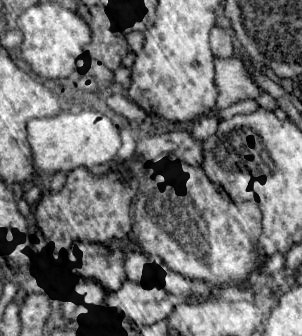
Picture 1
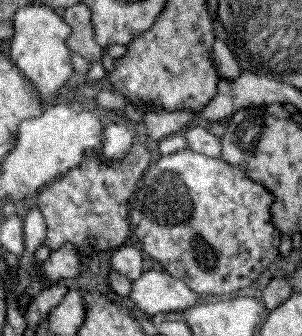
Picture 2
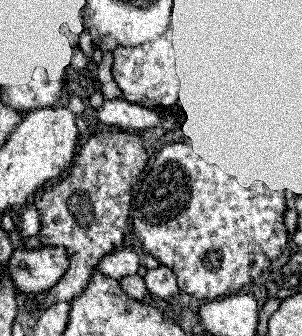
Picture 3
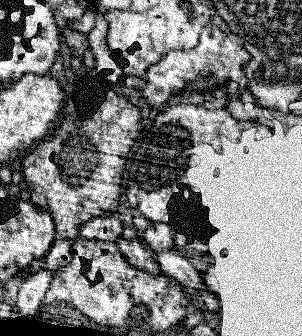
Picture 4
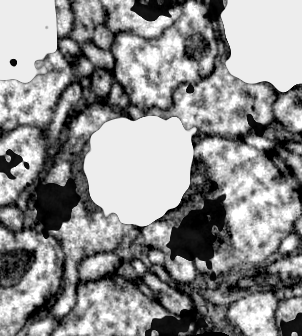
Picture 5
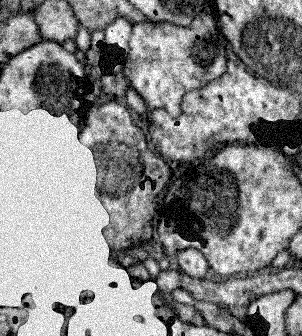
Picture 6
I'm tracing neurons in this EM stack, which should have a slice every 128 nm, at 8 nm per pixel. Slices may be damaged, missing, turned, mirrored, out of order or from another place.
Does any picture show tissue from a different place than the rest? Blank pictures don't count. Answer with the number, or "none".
none

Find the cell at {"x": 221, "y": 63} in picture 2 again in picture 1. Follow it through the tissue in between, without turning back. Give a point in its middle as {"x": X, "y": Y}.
{"x": 221, "y": 43}

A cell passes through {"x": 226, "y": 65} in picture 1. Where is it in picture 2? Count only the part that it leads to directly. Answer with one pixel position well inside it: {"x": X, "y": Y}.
{"x": 251, "y": 89}

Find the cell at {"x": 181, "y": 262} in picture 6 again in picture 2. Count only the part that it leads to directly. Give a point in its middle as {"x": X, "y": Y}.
{"x": 155, "y": 294}

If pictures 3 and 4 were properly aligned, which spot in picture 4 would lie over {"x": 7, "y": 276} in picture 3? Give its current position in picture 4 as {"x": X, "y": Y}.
{"x": 0, "y": 236}

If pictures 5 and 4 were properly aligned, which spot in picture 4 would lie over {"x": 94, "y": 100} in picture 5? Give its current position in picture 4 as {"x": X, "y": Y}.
{"x": 81, "y": 66}

